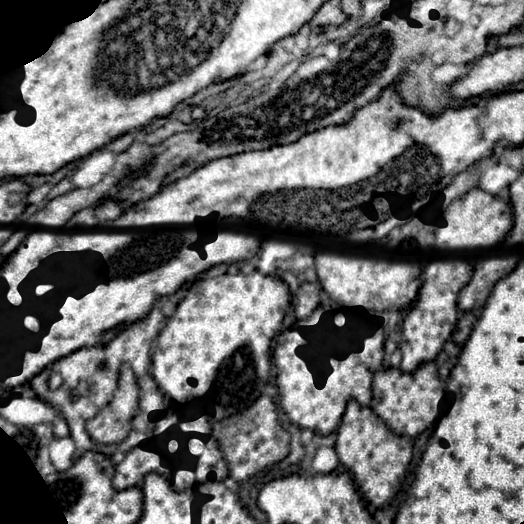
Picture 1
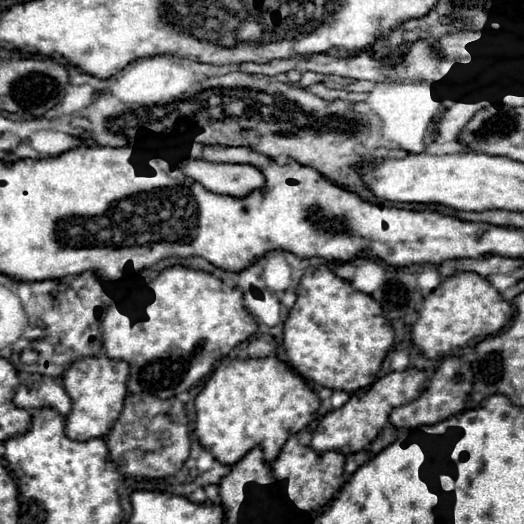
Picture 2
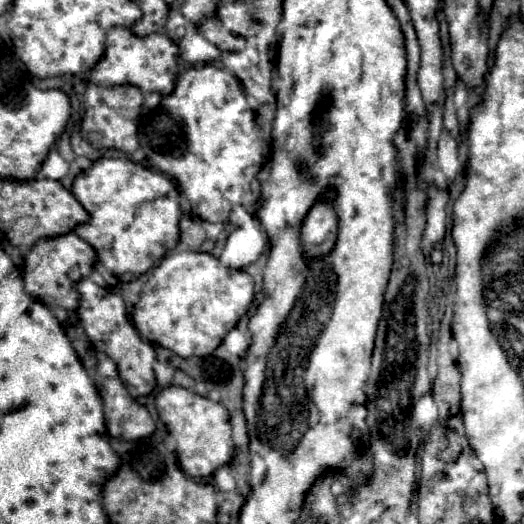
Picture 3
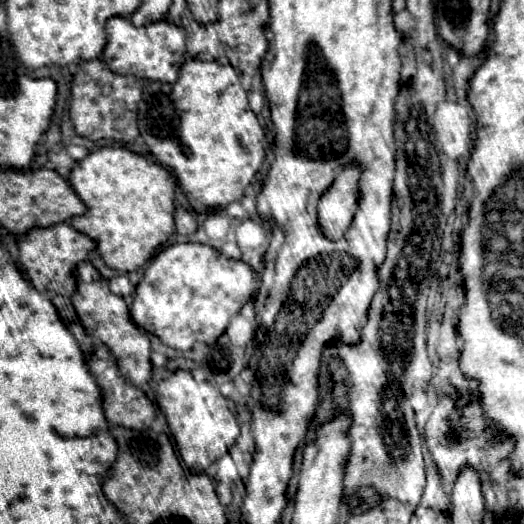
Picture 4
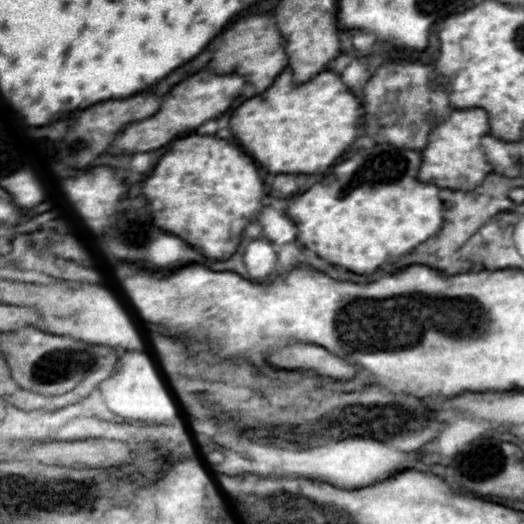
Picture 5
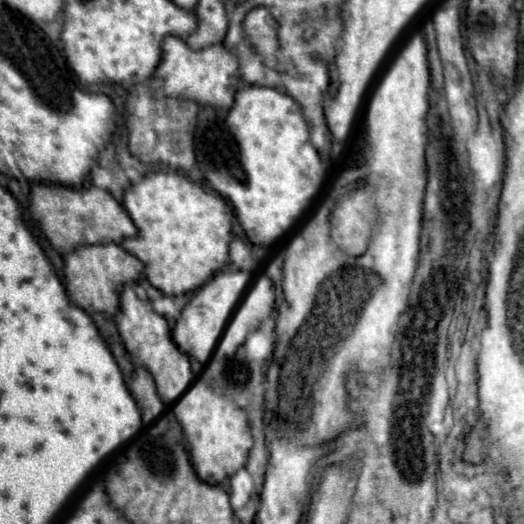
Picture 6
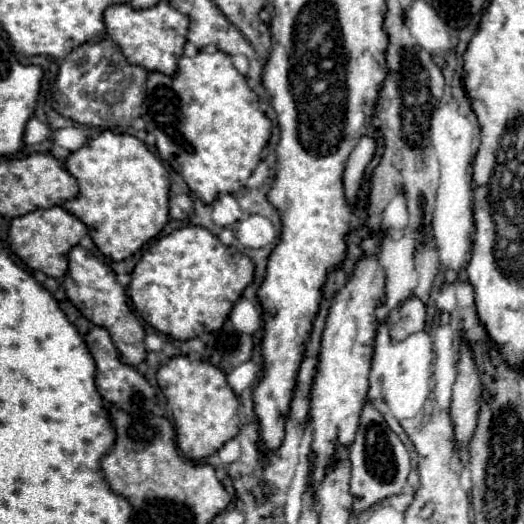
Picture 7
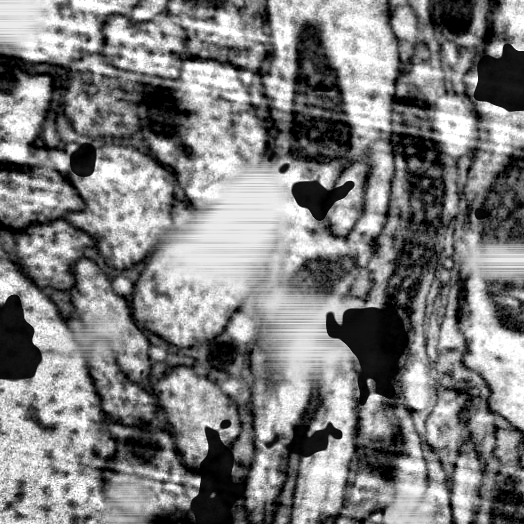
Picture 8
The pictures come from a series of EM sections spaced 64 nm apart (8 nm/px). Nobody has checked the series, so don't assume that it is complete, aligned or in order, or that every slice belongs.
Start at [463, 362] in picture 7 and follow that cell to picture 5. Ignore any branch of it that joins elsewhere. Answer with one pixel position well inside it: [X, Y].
[98, 454]

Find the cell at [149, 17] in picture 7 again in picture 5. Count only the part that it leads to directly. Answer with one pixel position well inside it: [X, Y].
[452, 160]

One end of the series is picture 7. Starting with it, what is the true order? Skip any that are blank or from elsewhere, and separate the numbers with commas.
7, 5, 2, 8, 4, 6, 1, 3

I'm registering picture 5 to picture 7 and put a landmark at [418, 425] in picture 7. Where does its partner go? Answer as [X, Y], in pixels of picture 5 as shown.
[91, 405]

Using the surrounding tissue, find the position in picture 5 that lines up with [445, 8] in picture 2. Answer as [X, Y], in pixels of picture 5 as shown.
[88, 494]

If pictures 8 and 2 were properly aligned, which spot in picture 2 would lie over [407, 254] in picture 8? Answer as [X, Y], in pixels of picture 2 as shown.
[284, 119]

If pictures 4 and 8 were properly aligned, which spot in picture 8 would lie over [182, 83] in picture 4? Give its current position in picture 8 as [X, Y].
[182, 83]

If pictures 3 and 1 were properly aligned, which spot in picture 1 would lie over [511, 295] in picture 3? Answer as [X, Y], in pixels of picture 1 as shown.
[189, 34]

